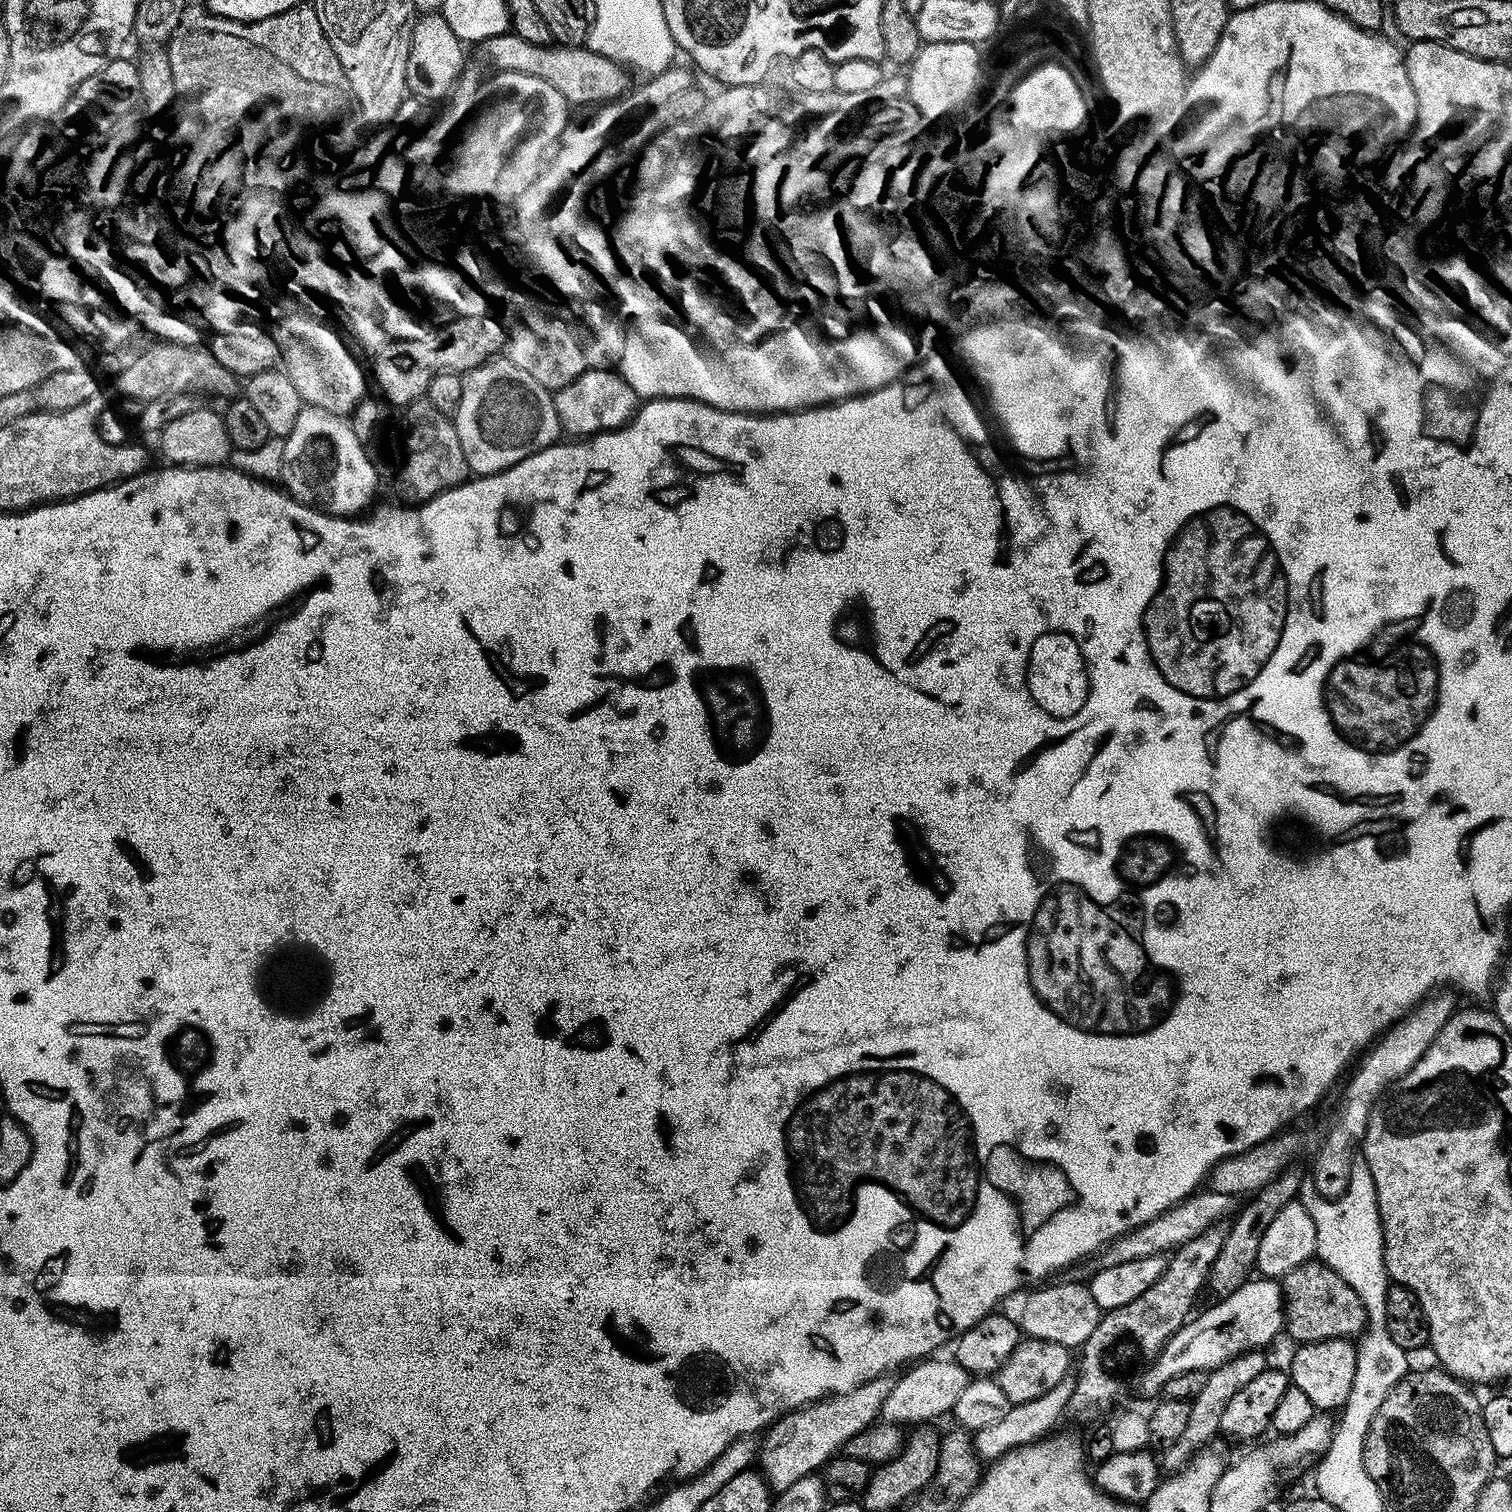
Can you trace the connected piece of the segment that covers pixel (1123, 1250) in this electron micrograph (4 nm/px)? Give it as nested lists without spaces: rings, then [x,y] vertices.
[[[1200,1190],[1188,1199],[1183,1200],[1181,1204],[1176,1204],[1170,1210],[1166,1210],[1162,1215],[1156,1216],[1150,1222],[1146,1222],[1142,1227],[1134,1229],[1113,1240],[1107,1248],[1099,1253],[1099,1267],[1101,1269],[1113,1268],[1119,1264],[1125,1264],[1138,1258],[1150,1258],[1161,1254],[1171,1253],[1173,1250],[1180,1248],[1198,1238],[1208,1228],[1215,1228],[1221,1223],[1223,1216],[1231,1217],[1234,1204],[1233,1197],[1226,1194],[1218,1194],[1211,1190]]]

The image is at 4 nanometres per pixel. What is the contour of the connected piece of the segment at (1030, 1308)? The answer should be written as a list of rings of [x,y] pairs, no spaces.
[[[1045,1283],[1023,1297],[1024,1309],[1018,1315],[1018,1323],[1025,1337],[1056,1342],[1070,1350],[1079,1349],[1090,1338],[1090,1334],[1094,1334],[1094,1326],[1098,1326],[1102,1309],[1098,1302],[1094,1302],[1094,1294],[1090,1294],[1087,1283],[1052,1283]]]

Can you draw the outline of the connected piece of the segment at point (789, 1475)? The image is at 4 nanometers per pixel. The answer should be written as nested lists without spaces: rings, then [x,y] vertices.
[[[887,1375],[879,1376],[877,1380],[872,1380],[853,1392],[829,1396],[827,1400],[809,1404],[807,1408],[798,1408],[787,1416],[780,1417],[767,1429],[763,1437],[764,1444],[762,1440],[758,1448],[758,1468],[768,1481],[769,1489],[779,1494],[800,1478],[819,1473],[854,1437],[881,1419],[880,1411],[892,1386],[893,1381]]]

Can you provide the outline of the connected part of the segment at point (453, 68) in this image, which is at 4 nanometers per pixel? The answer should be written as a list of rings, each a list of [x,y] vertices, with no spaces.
[[[425,11],[417,15],[406,61],[405,86],[407,91],[424,102],[443,101],[465,67],[464,49],[466,49],[465,45],[458,35],[450,30],[443,11]]]

